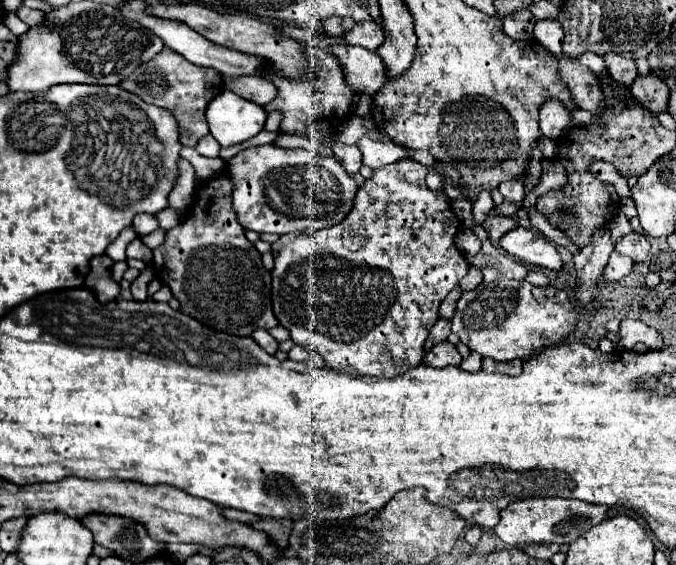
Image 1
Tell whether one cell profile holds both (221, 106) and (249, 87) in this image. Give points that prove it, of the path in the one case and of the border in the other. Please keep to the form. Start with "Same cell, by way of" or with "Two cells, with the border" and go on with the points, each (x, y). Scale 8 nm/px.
Two cells, with the border (224, 89), (230, 90), (241, 96), (241, 98), (255, 102), (255, 104), (265, 108)

